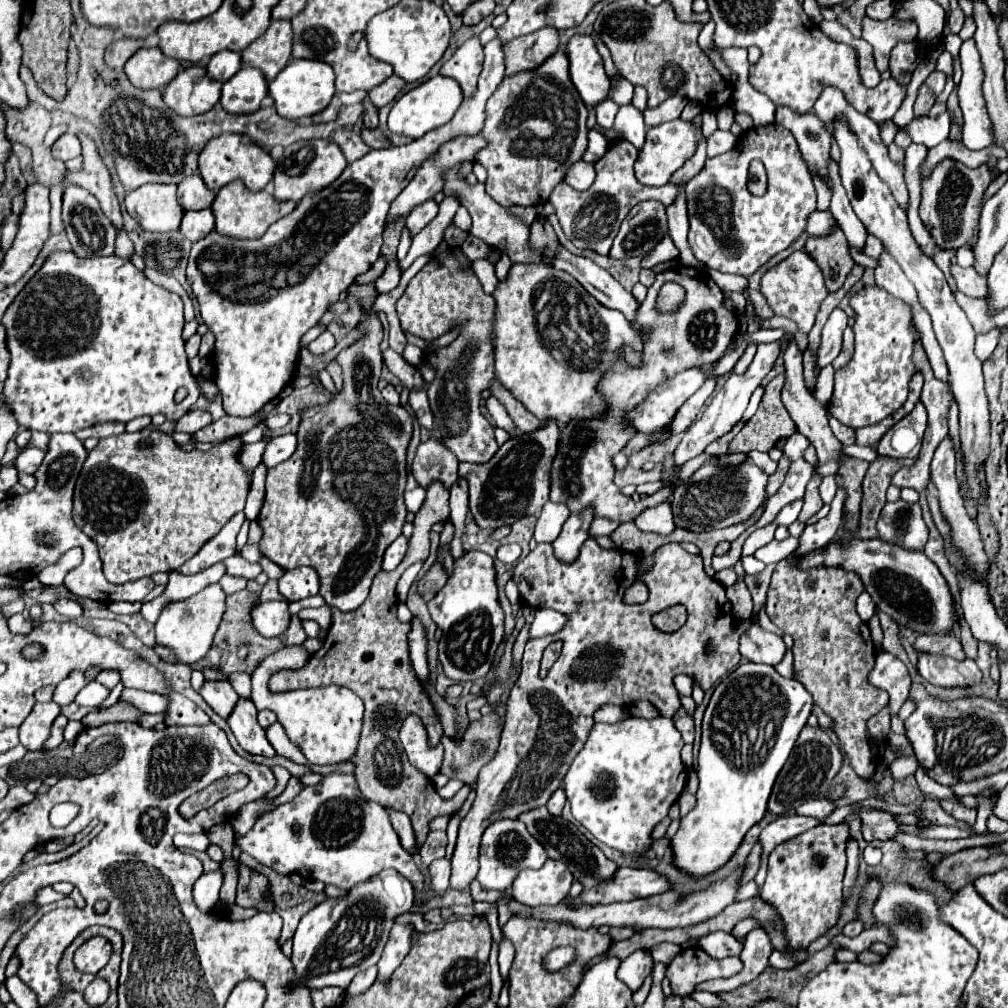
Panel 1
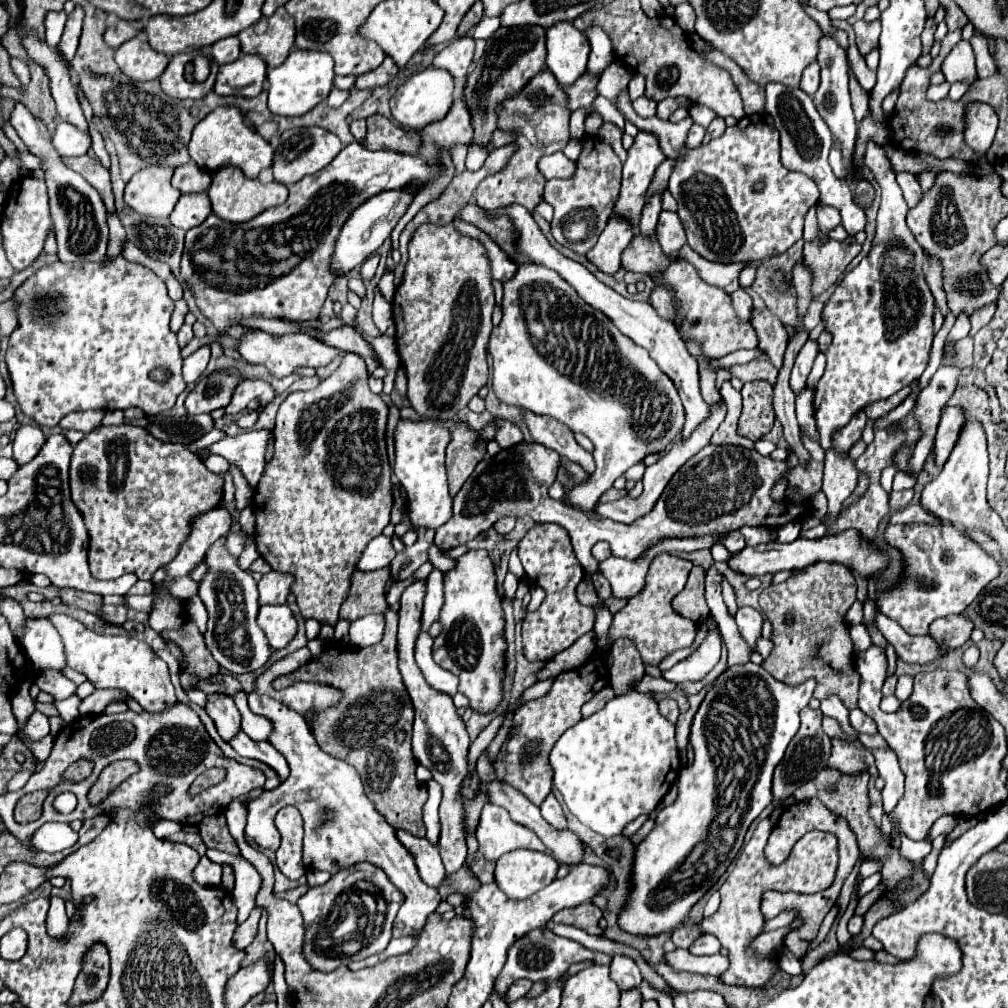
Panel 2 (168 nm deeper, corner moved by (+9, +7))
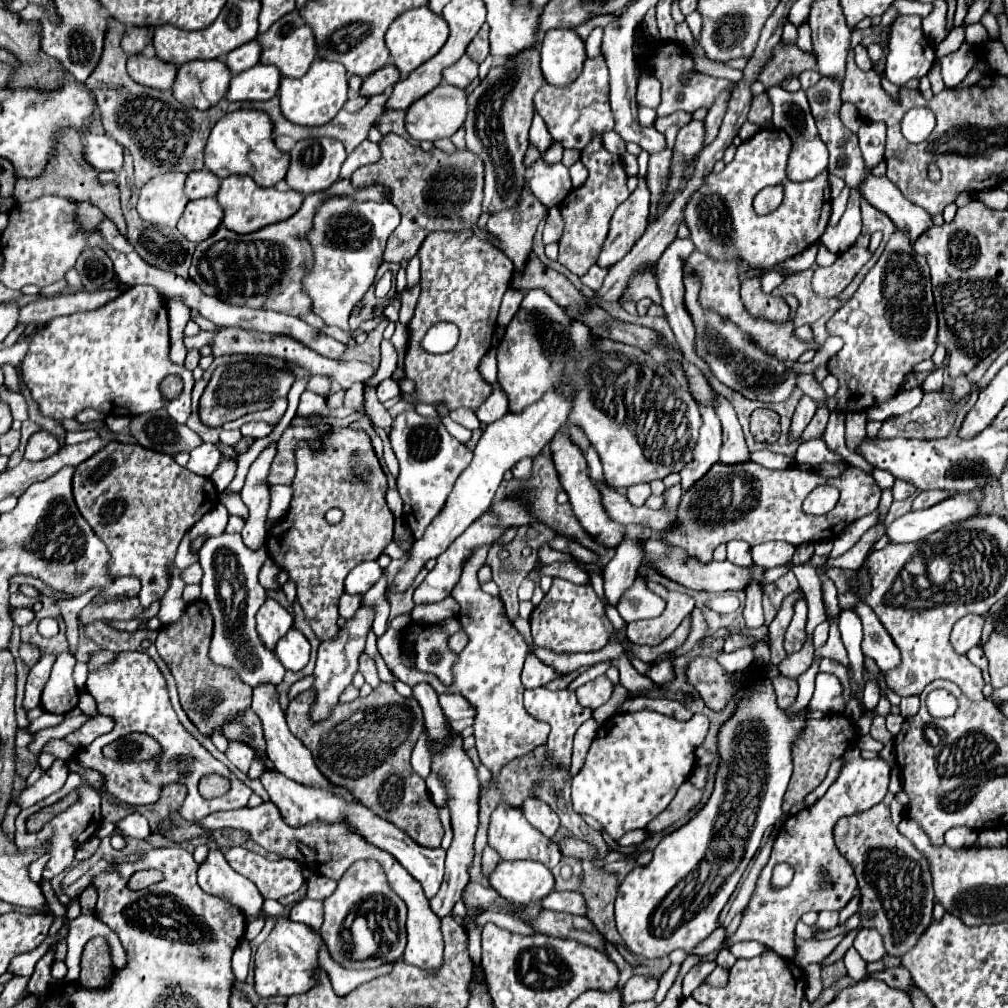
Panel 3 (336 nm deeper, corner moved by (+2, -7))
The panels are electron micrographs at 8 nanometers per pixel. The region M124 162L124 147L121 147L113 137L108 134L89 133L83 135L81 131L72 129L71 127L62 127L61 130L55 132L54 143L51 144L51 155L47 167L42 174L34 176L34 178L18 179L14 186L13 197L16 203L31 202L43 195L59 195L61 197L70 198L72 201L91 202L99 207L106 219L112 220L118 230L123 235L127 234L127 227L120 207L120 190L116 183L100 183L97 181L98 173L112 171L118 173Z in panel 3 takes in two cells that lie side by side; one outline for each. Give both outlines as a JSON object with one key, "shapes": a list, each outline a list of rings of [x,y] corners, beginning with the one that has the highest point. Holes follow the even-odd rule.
{"shapes":[[[[62,127],[55,132],[54,143],[51,144],[51,155],[47,167],[42,174],[34,178],[18,179],[14,186],[13,197],[16,203],[31,202],[43,195],[59,195],[72,201],[91,202],[99,207],[106,219],[112,220],[123,235],[127,227],[120,207],[120,190],[116,183],[100,183],[97,171],[82,159],[83,134],[71,127]]],[[[89,133],[83,135],[82,159],[97,173],[118,173],[124,162],[124,147],[106,133]]]]}

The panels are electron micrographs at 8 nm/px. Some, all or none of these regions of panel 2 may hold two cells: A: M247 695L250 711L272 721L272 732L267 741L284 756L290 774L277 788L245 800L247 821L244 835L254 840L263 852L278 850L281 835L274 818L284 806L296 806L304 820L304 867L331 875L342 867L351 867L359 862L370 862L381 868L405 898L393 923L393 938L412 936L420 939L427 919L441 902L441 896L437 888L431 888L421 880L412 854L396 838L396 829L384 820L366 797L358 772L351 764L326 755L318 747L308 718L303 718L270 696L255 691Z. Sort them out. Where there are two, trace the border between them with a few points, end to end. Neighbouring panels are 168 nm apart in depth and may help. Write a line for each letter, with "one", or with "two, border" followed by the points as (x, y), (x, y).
A: one

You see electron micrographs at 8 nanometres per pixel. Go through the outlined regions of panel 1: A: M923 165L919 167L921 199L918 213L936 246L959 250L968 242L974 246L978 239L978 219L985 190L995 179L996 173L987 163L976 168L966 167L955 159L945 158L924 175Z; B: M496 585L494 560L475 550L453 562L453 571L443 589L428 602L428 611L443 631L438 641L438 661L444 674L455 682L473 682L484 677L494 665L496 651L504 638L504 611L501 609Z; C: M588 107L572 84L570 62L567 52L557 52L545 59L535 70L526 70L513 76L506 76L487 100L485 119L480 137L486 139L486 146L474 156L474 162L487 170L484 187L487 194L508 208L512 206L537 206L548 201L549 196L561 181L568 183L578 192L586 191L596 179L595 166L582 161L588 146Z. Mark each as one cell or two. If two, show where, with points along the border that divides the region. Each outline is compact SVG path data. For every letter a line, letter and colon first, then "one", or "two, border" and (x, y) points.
A: one
B: one
C: two, border (581, 161), (575, 162), (566, 171), (563, 176), (564, 180)

